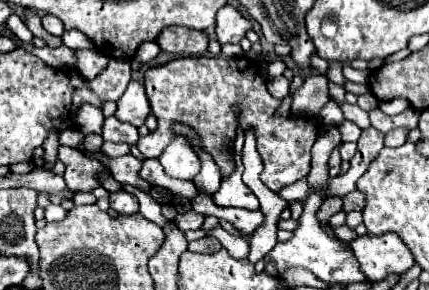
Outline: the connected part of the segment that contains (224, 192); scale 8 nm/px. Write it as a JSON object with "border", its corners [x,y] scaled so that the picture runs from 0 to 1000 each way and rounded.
{"border":[[[555,441],[545,486],[548,593],[538,593],[538,607],[515,621],[515,648],[497,669],[497,690],[510,710],[552,710],[552,717],[571,717],[571,724],[604,724],[604,690],[562,621],[562,600],[566,600],[562,510],[566,510],[569,483],[564,448]]]}

